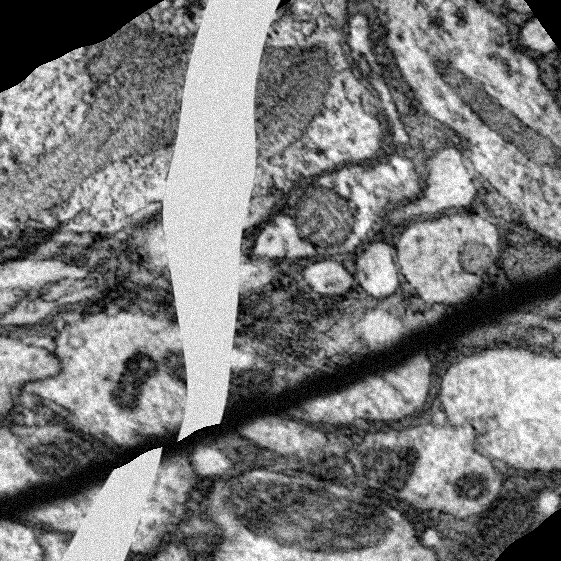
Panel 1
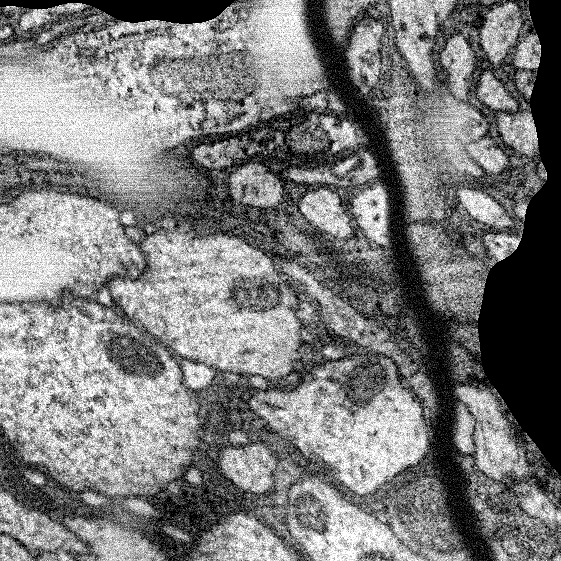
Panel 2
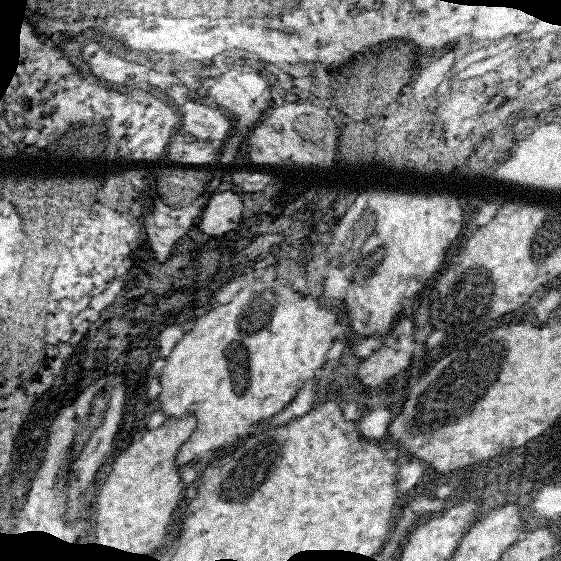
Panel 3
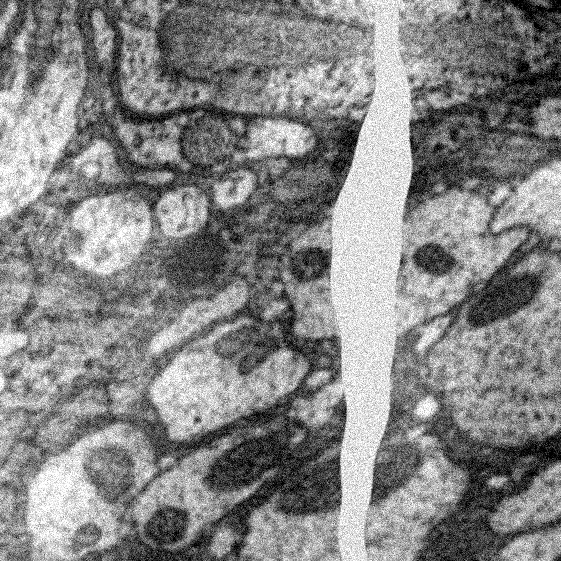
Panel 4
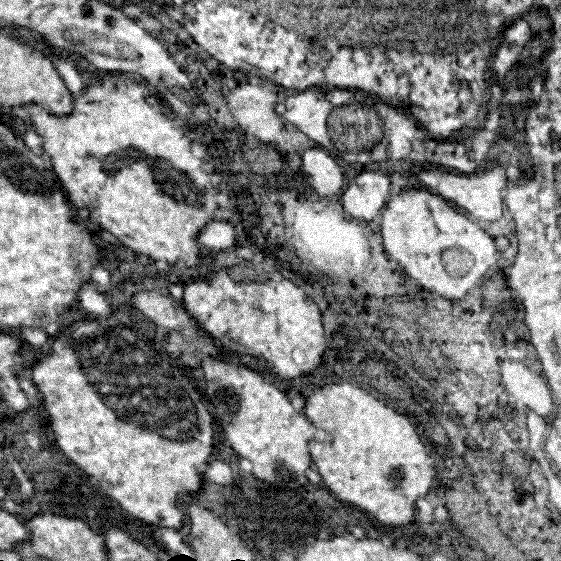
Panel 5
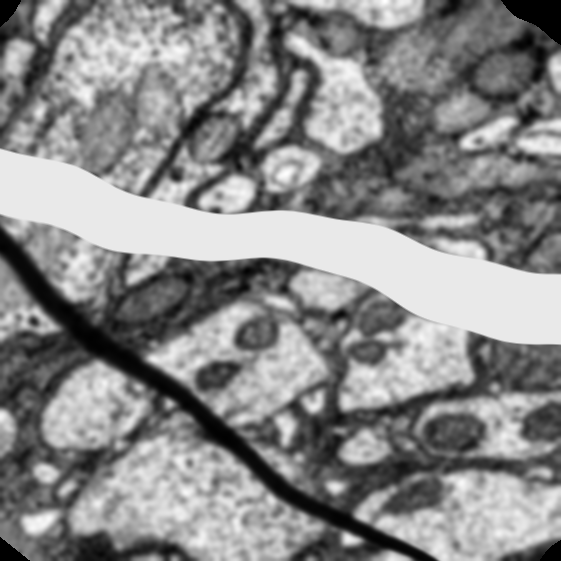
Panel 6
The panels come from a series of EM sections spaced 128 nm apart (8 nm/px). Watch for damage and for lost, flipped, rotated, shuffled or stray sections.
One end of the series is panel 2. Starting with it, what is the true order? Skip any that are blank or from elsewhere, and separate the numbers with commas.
2, 6, 4, 3, 1, 5

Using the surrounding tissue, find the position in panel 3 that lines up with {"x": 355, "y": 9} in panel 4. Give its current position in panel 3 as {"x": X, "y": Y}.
{"x": 18, "y": 256}

